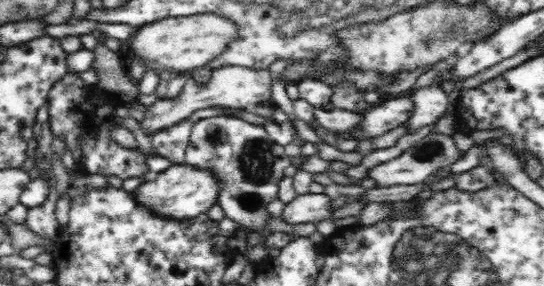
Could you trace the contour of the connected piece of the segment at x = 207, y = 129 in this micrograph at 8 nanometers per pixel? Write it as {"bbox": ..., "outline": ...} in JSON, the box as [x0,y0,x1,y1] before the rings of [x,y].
{"bbox":[184,115,316,236],"outline":[[[218,115],[215,117],[204,118],[192,125],[189,145],[184,154],[184,164],[192,165],[198,168],[207,168],[214,173],[219,180],[220,192],[217,204],[222,207],[225,216],[232,218],[241,226],[247,226],[254,231],[260,228],[271,228],[273,232],[291,232],[297,236],[310,236],[316,225],[314,223],[300,223],[289,225],[280,218],[268,217],[266,206],[278,196],[278,183],[282,178],[282,172],[286,166],[290,166],[291,161],[288,159],[284,147],[272,141],[270,135],[266,132],[265,127],[249,124],[244,120],[236,117],[227,117]]]}

